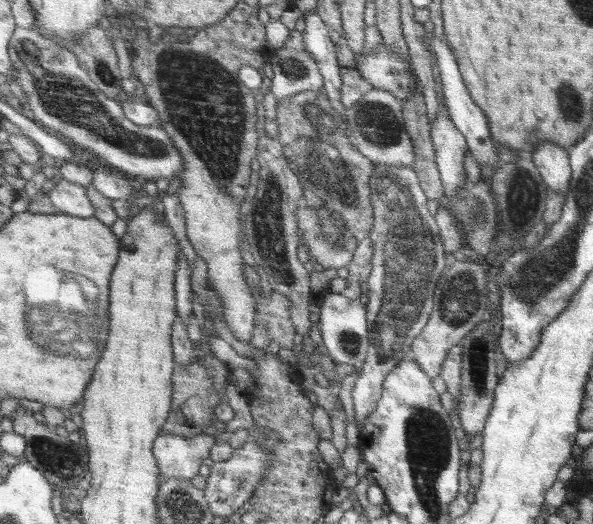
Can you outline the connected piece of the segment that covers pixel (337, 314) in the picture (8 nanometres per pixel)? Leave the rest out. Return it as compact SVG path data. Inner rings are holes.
M327 291L324 294L319 317L319 334L322 342L335 362L361 366L366 358L368 345L371 344L367 330L367 307L360 301L344 297L340 293Z

